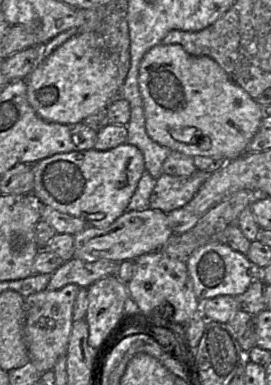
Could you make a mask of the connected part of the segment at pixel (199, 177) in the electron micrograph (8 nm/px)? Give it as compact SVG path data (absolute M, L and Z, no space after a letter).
M196 170L190 176L171 176L162 173L155 181L149 198L149 208L165 214L184 207L212 173Z

